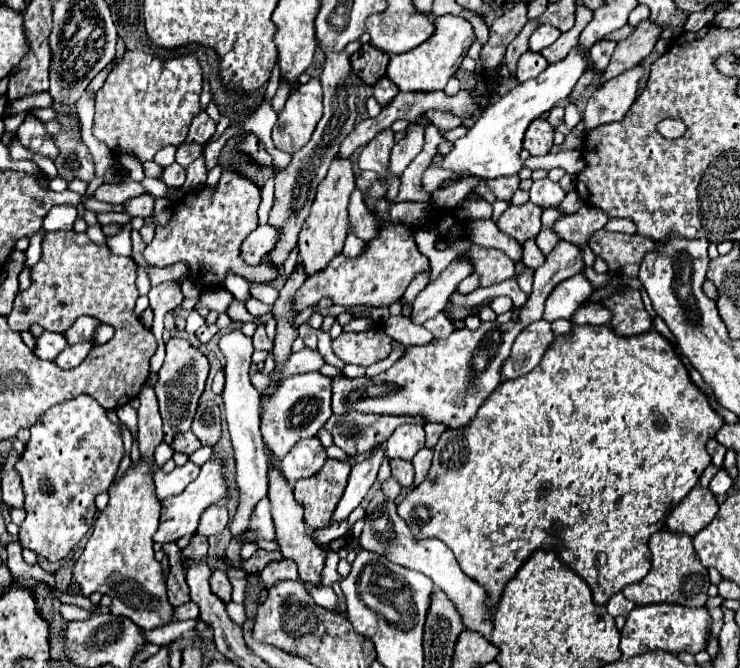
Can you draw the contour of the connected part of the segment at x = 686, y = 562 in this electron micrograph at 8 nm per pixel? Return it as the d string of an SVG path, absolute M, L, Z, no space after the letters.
M659 530L657 534L651 536L649 548L653 554L653 564L649 574L637 582L629 584L623 588L623 594L627 600L633 604L659 604L659 602L671 602L671 604L681 604L681 606L705 606L707 602L707 590L711 586L707 568L699 562L695 550L693 550L693 540L687 534L677 534L671 530Z

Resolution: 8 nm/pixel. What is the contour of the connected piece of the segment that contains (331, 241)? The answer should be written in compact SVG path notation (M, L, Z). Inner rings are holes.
M339 156L333 158L327 176L323 178L323 182L317 188L317 196L313 200L311 212L309 212L307 220L303 222L297 244L299 244L299 260L303 262L305 272L309 276L323 270L331 262L331 258L343 250L343 242L345 242L345 236L349 232L347 204L349 204L351 192L355 190L353 168L355 168L355 164L351 158L339 158Z

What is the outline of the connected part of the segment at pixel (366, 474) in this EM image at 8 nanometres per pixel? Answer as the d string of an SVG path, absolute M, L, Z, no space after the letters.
M377 446L369 454L367 460L363 460L363 462L353 466L349 482L347 482L347 488L345 488L345 494L343 494L343 498L339 500L339 504L337 504L337 508L333 512L333 522L345 520L361 504L361 500L365 498L365 494L369 492L369 488L377 480L379 466L381 466L381 462L385 458L387 458L387 454L385 454L383 446Z

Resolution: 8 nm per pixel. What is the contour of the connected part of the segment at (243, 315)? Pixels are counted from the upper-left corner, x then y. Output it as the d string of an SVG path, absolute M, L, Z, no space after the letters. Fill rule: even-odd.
M235 300L233 304L229 307L227 311L228 316L233 322L247 322L255 321L255 317L253 317L246 309L245 304L242 301Z

